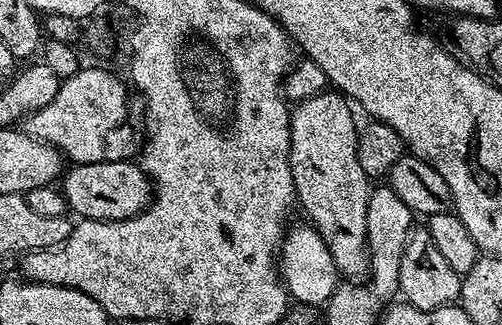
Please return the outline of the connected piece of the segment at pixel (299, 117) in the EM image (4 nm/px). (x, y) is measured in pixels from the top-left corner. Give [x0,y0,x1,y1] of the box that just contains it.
[290,92,372,280]

